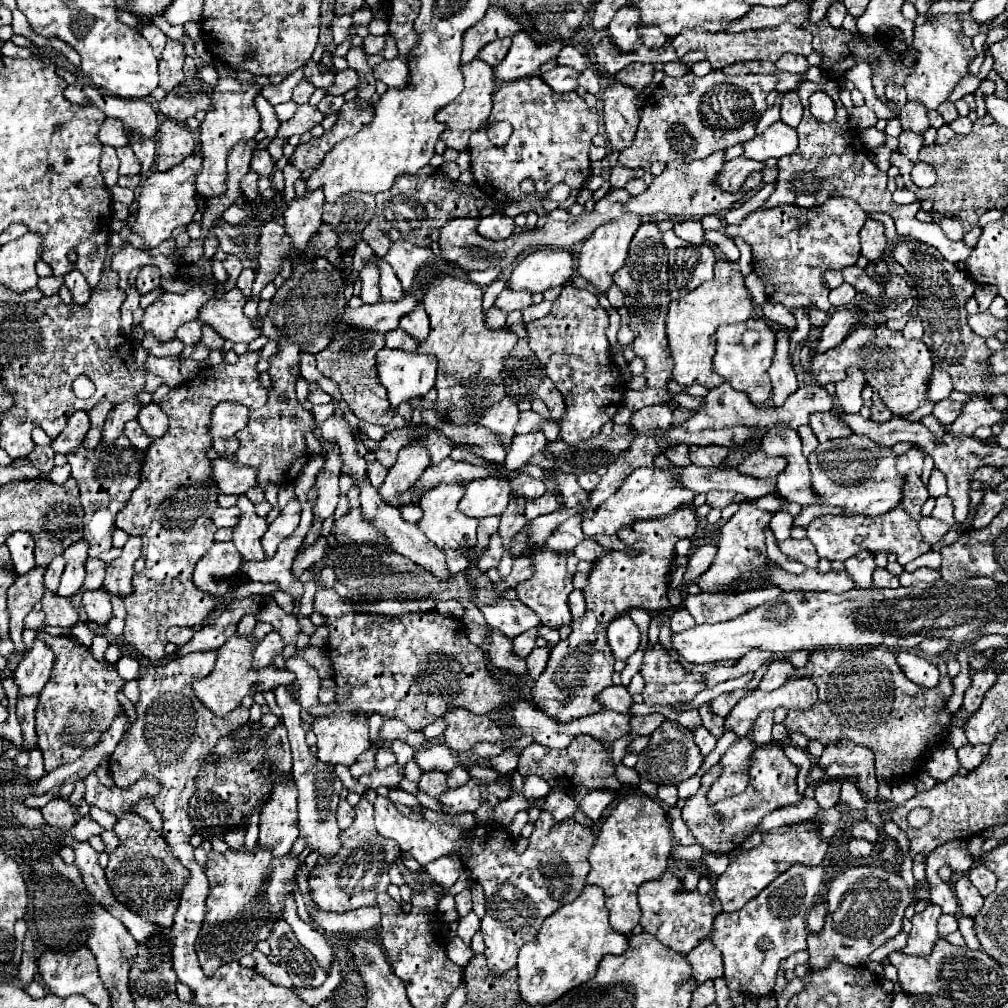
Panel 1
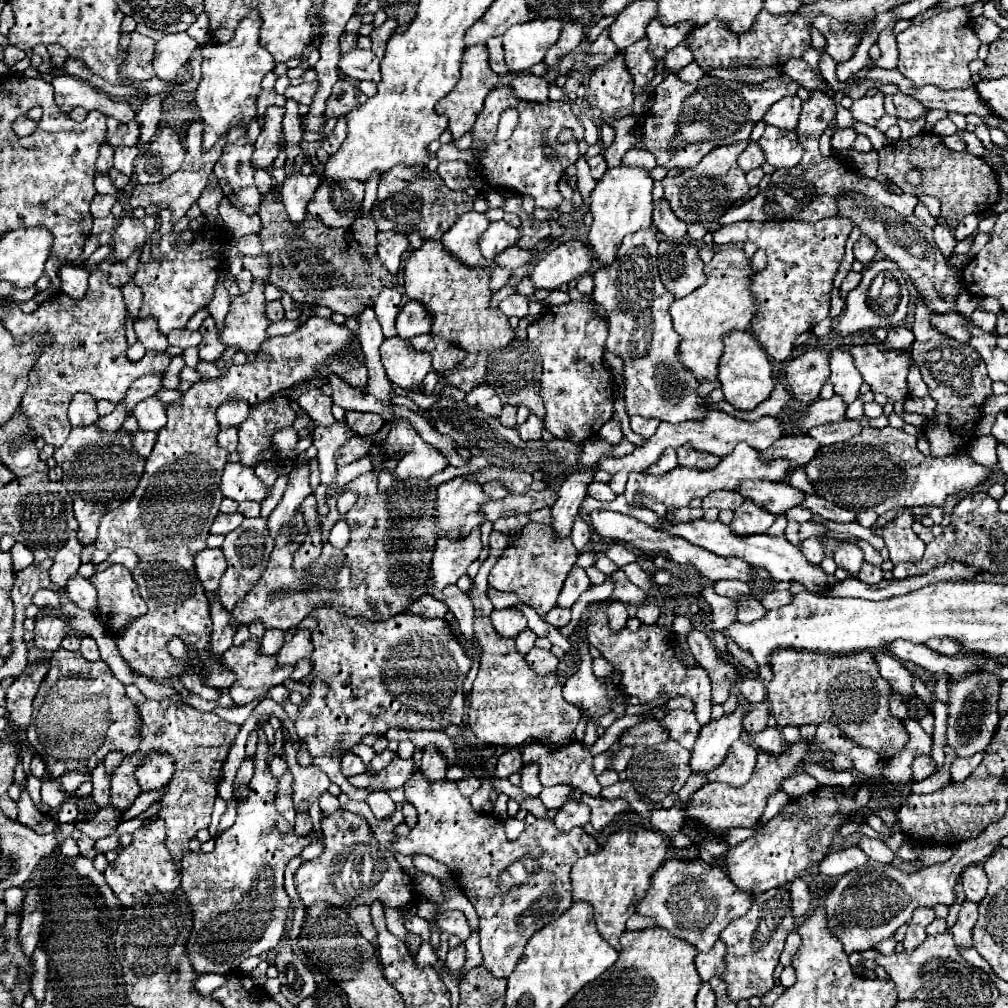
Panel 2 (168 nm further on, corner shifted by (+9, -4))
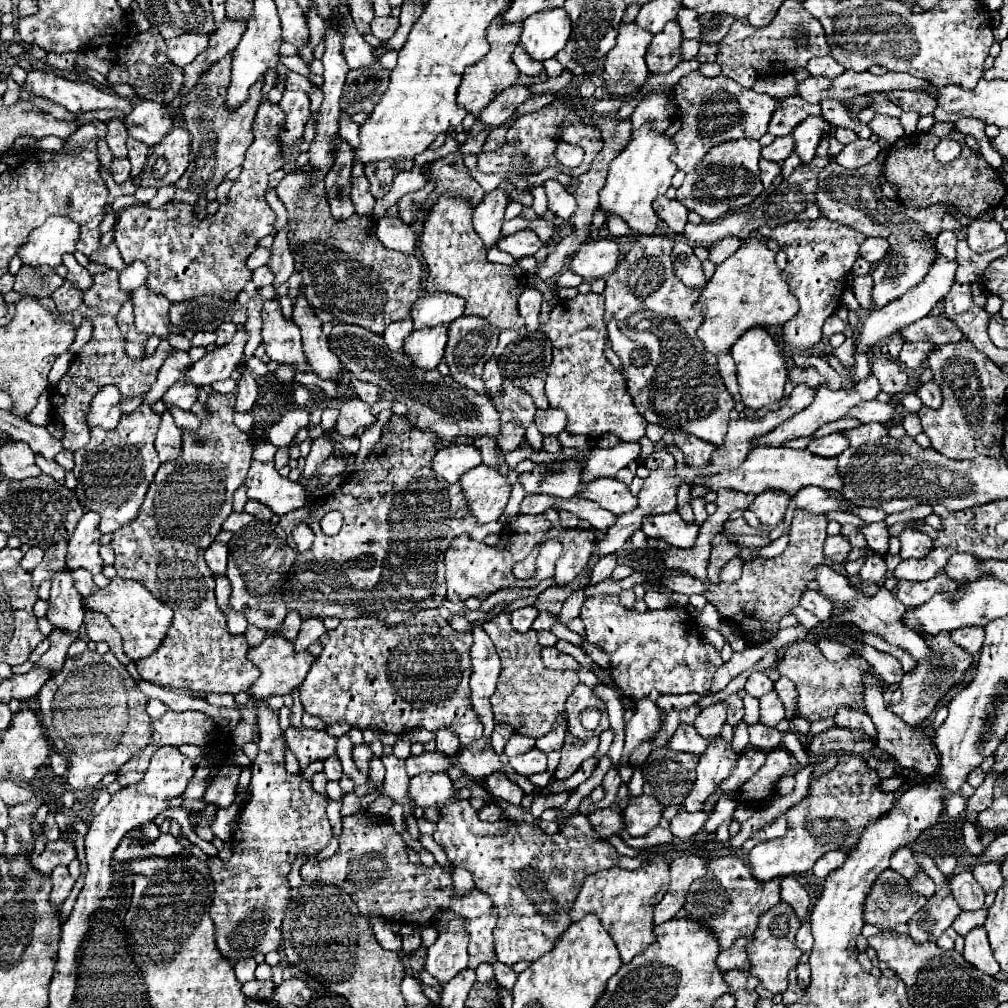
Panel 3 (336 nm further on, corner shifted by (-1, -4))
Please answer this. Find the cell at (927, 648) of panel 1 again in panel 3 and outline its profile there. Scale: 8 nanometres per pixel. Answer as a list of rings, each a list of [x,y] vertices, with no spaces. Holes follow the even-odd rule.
[[[970,627],[970,629],[958,629],[954,633],[950,633],[950,639],[960,645],[964,651],[968,651],[972,657],[976,657],[982,649],[982,641],[984,641],[984,629],[978,627]]]

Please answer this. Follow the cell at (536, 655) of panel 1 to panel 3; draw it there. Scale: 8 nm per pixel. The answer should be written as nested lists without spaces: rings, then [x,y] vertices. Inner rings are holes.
[[[544,647],[542,661],[550,669],[578,669],[578,661],[568,653],[560,653],[556,647]]]

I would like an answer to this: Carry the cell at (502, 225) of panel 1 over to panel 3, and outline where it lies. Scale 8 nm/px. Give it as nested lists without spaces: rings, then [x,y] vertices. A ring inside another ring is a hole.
[[[524,229],[524,231],[512,233],[512,235],[504,235],[496,243],[496,247],[500,251],[506,251],[506,253],[510,253],[516,259],[526,257],[526,255],[534,255],[540,245],[542,245],[542,241],[540,241],[540,237],[532,229]]]

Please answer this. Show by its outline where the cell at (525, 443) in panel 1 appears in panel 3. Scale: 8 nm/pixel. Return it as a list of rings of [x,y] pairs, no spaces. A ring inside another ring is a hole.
[[[538,409],[536,411],[536,417],[534,417],[534,423],[538,425],[540,433],[544,437],[550,437],[550,435],[558,435],[560,431],[564,431],[566,427],[566,415],[560,411],[560,409]]]

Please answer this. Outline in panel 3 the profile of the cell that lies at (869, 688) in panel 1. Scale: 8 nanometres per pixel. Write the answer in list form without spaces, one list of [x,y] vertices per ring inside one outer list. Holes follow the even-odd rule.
[[[812,641],[790,643],[778,659],[778,673],[796,683],[796,717],[806,719],[808,723],[834,717],[840,707],[864,711],[864,677],[868,675],[868,669],[870,665],[858,653],[832,663]]]

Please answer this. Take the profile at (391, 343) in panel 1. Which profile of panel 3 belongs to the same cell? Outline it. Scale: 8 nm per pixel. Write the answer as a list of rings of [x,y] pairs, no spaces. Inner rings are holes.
[[[458,317],[448,325],[448,345],[446,345],[446,355],[444,361],[448,367],[452,367],[452,377],[454,381],[474,389],[476,393],[484,393],[482,385],[482,367],[490,361],[496,345],[498,345],[498,335],[500,331],[494,329],[492,325],[486,325],[480,317]]]

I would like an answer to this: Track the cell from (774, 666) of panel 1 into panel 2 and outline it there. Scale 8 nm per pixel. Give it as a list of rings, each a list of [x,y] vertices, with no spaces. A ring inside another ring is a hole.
[[[744,679],[740,683],[740,693],[748,703],[758,703],[766,699],[766,689],[760,679]]]

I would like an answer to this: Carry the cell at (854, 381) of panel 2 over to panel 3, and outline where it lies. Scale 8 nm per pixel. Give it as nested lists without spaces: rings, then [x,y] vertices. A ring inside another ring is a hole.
[[[938,257],[930,269],[930,273],[924,277],[922,283],[918,283],[914,289],[910,289],[910,293],[906,293],[906,297],[900,297],[898,301],[890,301],[890,305],[886,305],[886,309],[880,309],[880,311],[872,311],[866,321],[862,323],[858,335],[856,335],[856,349],[854,349],[854,365],[844,365],[844,371],[846,371],[846,377],[848,381],[852,383],[860,383],[862,379],[870,377],[872,371],[870,371],[870,347],[876,345],[876,341],[880,339],[886,339],[894,333],[898,333],[898,329],[926,317],[934,305],[948,293],[950,285],[954,283],[954,273],[958,269],[958,263],[956,261],[948,261],[946,257]]]

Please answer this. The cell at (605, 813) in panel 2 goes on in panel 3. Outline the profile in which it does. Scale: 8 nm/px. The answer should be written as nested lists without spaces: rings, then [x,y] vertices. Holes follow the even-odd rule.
[[[650,795],[628,799],[628,807],[622,811],[622,829],[630,837],[642,837],[660,823],[662,809],[664,807]]]

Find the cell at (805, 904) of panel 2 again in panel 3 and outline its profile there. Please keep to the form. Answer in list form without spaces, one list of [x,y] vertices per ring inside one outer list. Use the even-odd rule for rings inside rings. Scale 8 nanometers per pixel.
[[[784,877],[782,879],[782,899],[792,905],[792,909],[796,911],[796,915],[800,919],[804,919],[808,915],[808,907],[810,907],[810,895],[806,891],[806,887],[794,879],[794,877]]]

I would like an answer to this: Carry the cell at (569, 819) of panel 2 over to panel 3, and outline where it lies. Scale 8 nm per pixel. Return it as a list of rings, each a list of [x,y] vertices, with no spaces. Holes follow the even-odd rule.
[[[596,809],[592,811],[588,817],[586,817],[592,825],[592,829],[602,837],[610,837],[610,835],[616,835],[622,831],[622,817],[618,817],[618,811],[614,809]]]

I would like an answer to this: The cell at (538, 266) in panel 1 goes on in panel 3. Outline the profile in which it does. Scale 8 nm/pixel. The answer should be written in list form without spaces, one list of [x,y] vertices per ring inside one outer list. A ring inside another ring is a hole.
[[[590,239],[570,257],[568,269],[584,281],[606,277],[614,271],[620,257],[620,247],[612,239]]]

